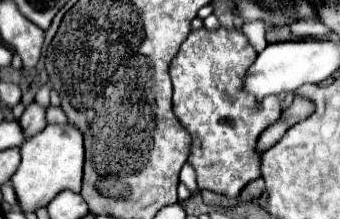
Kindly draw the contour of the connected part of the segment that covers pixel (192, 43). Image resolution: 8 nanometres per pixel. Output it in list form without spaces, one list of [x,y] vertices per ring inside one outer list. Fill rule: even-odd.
[[[203,26],[199,30],[191,30],[191,34],[185,38],[179,52],[171,60],[169,74],[173,80],[173,112],[179,124],[193,138],[187,162],[195,168],[199,190],[207,188],[217,194],[237,196],[247,182],[259,178],[261,174],[259,172],[261,154],[255,152],[255,142],[259,134],[281,116],[281,106],[279,106],[281,100],[277,96],[269,96],[259,102],[237,90],[237,86],[241,86],[241,74],[245,74],[245,66],[249,66],[249,62],[253,62],[255,56],[257,52],[241,28],[219,26],[217,30],[207,30]]]

